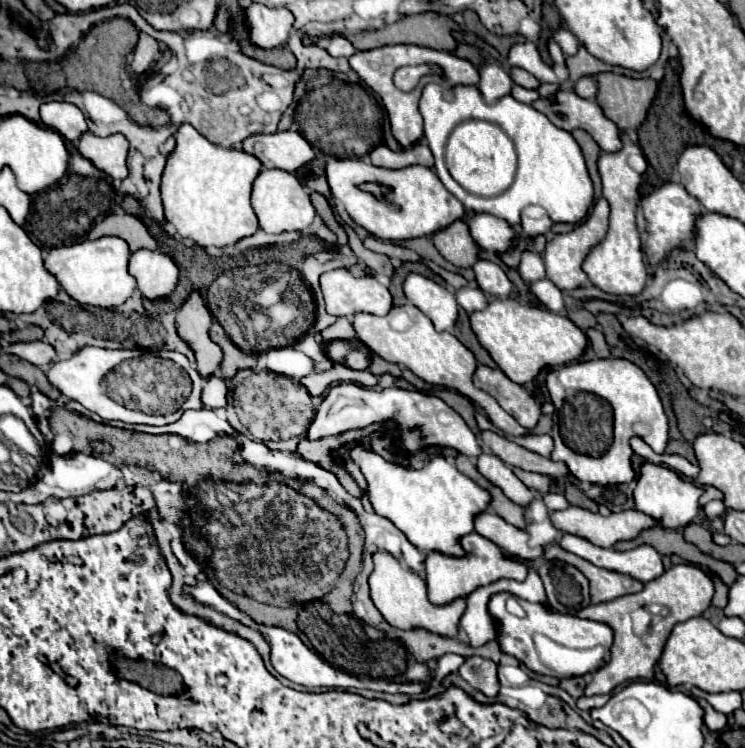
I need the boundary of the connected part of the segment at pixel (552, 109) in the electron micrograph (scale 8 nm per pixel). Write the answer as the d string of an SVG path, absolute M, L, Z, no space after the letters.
M574 90L562 92L562 100L558 100L558 104L550 104L550 100L540 98L532 106L546 114L558 128L566 128L568 132L576 128L586 130L604 152L618 152L622 148L618 126L604 116L602 108L594 100L582 100Z

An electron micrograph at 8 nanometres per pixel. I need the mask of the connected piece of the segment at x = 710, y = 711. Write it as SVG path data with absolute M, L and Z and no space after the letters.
M698 700L700 704L702 704L702 708L706 710L706 716L704 716L704 720L706 720L706 726L710 728L710 730L716 730L716 732L720 732L720 730L724 730L726 728L726 724L728 724L728 720L726 720L726 714L722 714L722 712L716 712L706 700Z

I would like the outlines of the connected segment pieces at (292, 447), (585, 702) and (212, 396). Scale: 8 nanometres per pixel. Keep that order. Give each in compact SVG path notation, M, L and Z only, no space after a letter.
M294 436L294 438L286 438L286 440L268 440L264 442L271 450L296 452L298 448L298 442L300 442L300 436Z
M604 694L604 696L580 696L578 702L576 702L576 706L578 706L580 710L592 710L592 708L604 706L608 700L610 700L608 694Z
M210 376L210 380L206 380L204 390L202 390L202 402L206 408L224 408L226 406L226 396L228 396L228 386L224 384L222 378L218 376Z

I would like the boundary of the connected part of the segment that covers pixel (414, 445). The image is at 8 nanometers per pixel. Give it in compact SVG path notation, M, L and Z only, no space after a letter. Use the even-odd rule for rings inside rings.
M358 384L332 386L320 404L320 410L314 416L306 438L320 440L348 430L366 428L374 422L378 424L396 422L402 434L400 448L404 448L406 452L420 452L422 448L434 446L434 448L452 448L468 458L478 458L482 454L476 434L466 426L462 416L456 410L452 410L446 402L442 402L436 396L422 394L418 390L400 390L394 386L384 390L372 390ZM406 438L414 438L414 440L406 440Z

